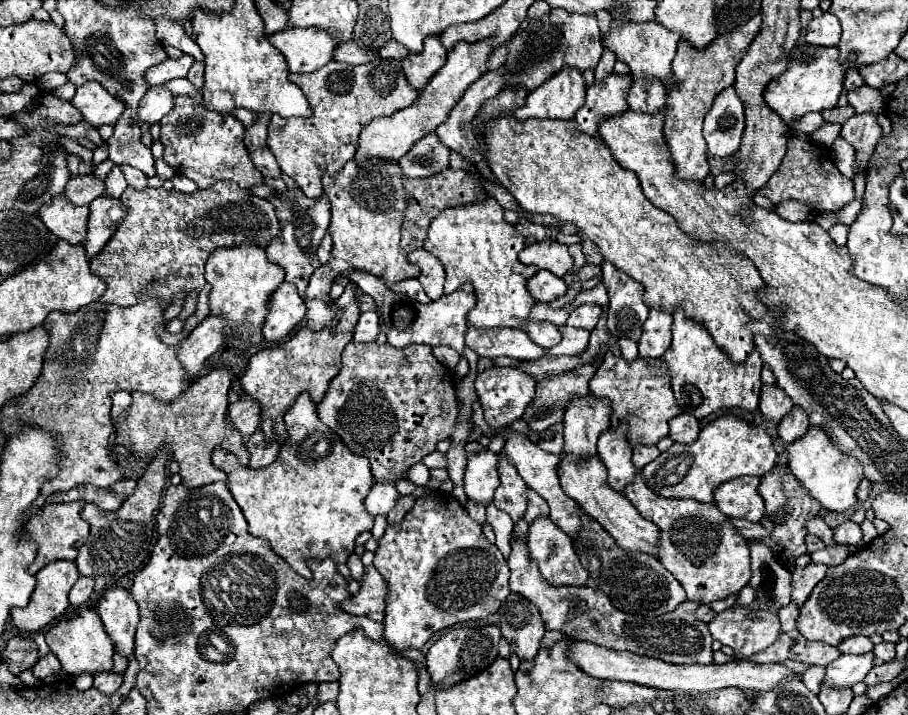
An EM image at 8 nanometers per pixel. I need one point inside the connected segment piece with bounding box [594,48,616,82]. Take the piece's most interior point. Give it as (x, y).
(604, 68)

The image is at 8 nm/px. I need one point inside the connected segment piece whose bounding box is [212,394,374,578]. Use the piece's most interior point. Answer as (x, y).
(314, 508)

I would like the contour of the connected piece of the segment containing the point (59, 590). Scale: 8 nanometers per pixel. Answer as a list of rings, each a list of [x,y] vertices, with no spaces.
[[[58,560],[52,562],[50,566],[44,566],[38,574],[36,574],[36,588],[32,592],[30,604],[26,608],[14,608],[10,610],[10,618],[12,618],[12,626],[18,632],[40,632],[44,630],[52,620],[64,616],[64,612],[68,610],[70,602],[68,602],[68,592],[70,588],[76,584],[78,580],[78,570],[76,564],[72,560]]]

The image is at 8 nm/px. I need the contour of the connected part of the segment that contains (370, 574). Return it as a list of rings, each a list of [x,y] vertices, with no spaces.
[[[374,566],[366,568],[366,576],[360,582],[360,592],[350,600],[342,602],[342,610],[348,614],[358,614],[372,618],[374,622],[384,620],[384,606],[386,606],[388,584],[382,580],[380,572]]]

